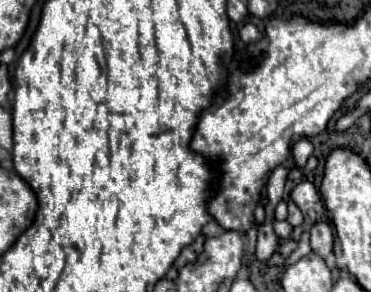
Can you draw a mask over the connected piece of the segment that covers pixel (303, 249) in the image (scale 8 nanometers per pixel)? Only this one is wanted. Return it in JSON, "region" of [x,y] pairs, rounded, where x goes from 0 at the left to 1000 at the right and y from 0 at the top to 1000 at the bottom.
{"region":[[[819,795],[803,825],[803,849],[798,849],[784,873],[771,887],[765,918],[776,914],[776,908],[787,908],[803,894],[803,887],[830,873],[841,853],[836,846],[836,798]]]}

